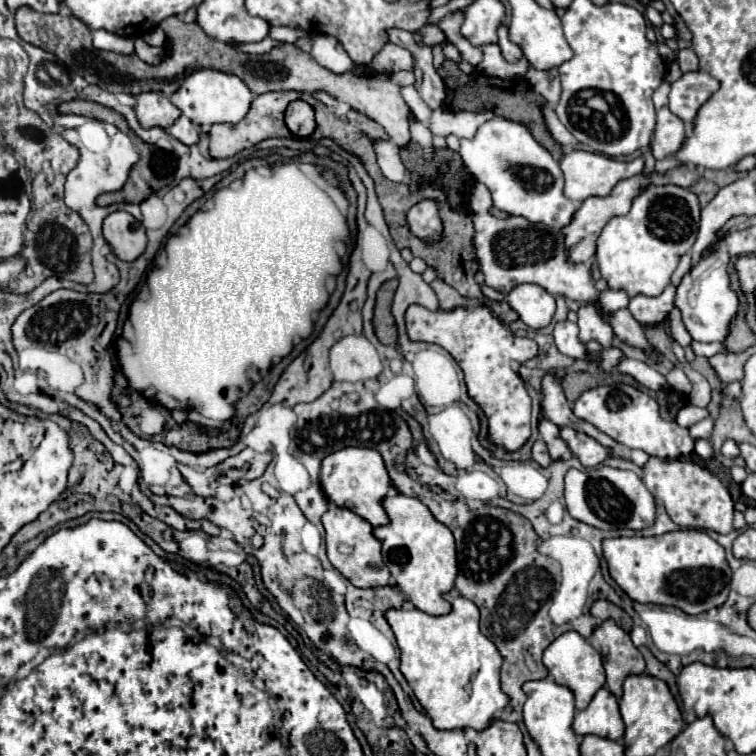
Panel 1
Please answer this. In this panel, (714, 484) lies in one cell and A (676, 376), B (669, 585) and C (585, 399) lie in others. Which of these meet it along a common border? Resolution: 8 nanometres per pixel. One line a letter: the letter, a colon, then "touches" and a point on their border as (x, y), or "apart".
A: apart
B: touches (693, 528)
C: touches (667, 458)

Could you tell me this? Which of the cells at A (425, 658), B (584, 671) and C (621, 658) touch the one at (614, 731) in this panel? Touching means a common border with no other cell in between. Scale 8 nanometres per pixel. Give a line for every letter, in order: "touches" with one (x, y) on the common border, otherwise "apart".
A: apart
B: touches (591, 699)
C: touches (611, 693)

